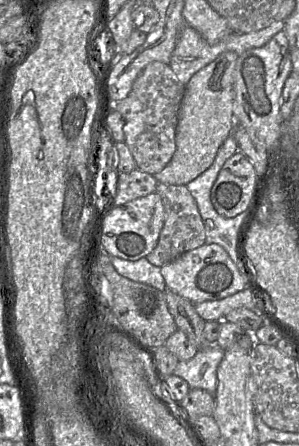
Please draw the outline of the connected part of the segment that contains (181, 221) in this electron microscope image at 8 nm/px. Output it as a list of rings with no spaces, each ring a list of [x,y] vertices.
[[[159,182],[156,192],[161,196],[165,208],[165,222],[156,247],[150,252],[147,260],[161,268],[181,254],[196,249],[205,242],[205,226],[196,200],[186,185],[169,185]]]

